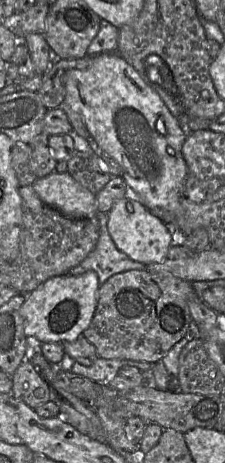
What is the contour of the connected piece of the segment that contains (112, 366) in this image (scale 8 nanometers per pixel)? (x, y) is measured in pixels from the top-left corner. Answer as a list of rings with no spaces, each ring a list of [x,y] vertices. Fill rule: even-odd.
[[[98,356],[95,362],[90,366],[84,366],[74,361],[71,372],[80,376],[85,376],[98,384],[108,385],[108,382],[118,375],[118,371],[122,366],[135,366],[149,377],[153,364],[154,363],[144,361],[105,359]]]

